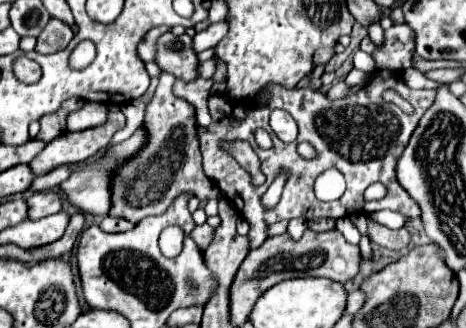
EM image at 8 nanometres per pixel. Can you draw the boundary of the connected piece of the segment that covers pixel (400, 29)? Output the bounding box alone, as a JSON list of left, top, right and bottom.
[360,22,416,72]

